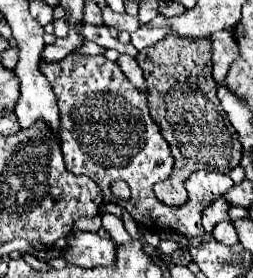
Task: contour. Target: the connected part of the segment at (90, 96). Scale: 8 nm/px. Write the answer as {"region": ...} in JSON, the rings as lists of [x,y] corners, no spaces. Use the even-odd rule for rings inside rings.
{"region":[[[70,53],[62,61],[50,63],[50,67],[46,67],[46,63],[42,63],[42,73],[50,81],[54,93],[56,93],[58,105],[60,105],[60,139],[62,139],[66,169],[74,175],[88,175],[94,183],[98,183],[98,187],[104,193],[104,201],[116,201],[110,191],[110,185],[116,179],[124,179],[130,185],[130,199],[122,201],[122,207],[132,215],[132,219],[142,229],[156,227],[156,231],[178,231],[186,237],[202,237],[204,235],[204,227],[200,223],[202,211],[234,185],[230,175],[218,173],[218,171],[194,172],[184,183],[186,191],[188,191],[188,201],[184,205],[180,205],[176,209],[160,205],[160,201],[156,199],[156,195],[152,191],[152,185],[170,177],[172,163],[174,163],[174,159],[170,155],[170,145],[162,139],[158,125],[152,121],[152,117],[148,113],[146,95],[124,77],[118,63],[108,61],[104,55]]]}

